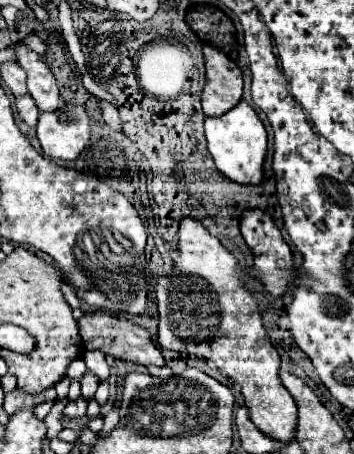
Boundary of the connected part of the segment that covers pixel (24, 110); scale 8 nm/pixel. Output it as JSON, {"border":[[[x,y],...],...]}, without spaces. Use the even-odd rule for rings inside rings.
{"border":[[[26,93],[26,95],[20,95],[16,97],[16,109],[18,109],[18,115],[22,117],[22,121],[30,127],[36,127],[38,123],[38,115],[40,115],[40,109],[36,107],[34,99]]]}

